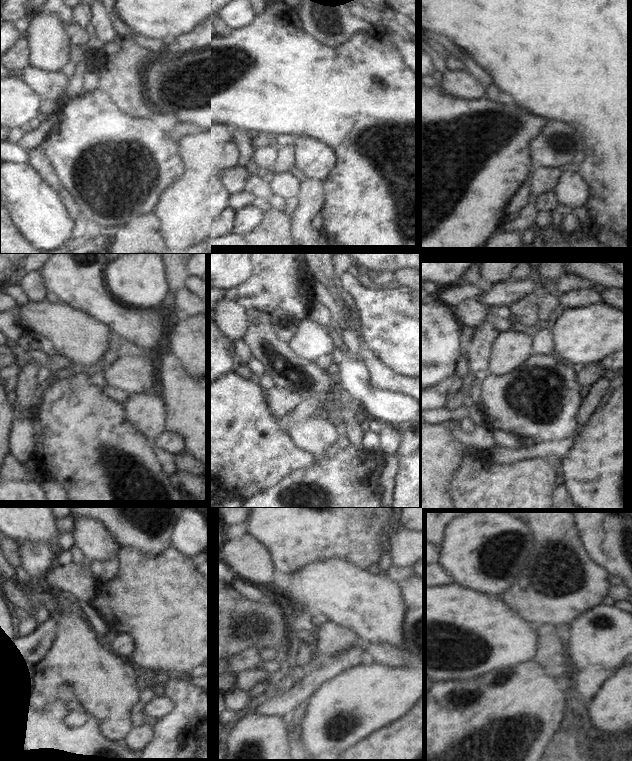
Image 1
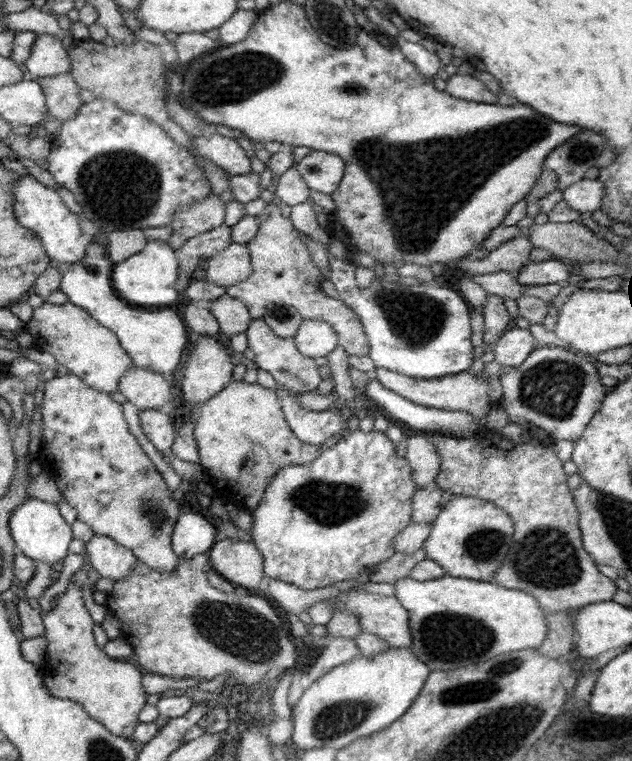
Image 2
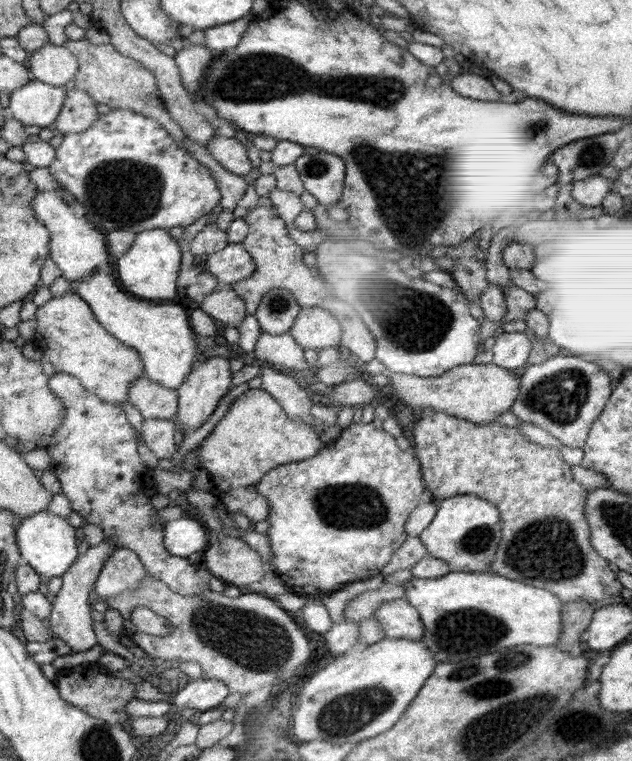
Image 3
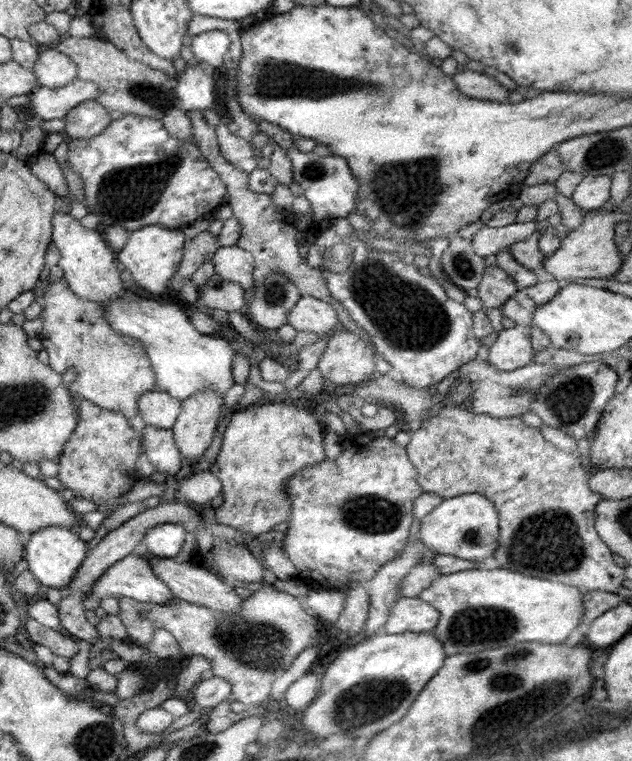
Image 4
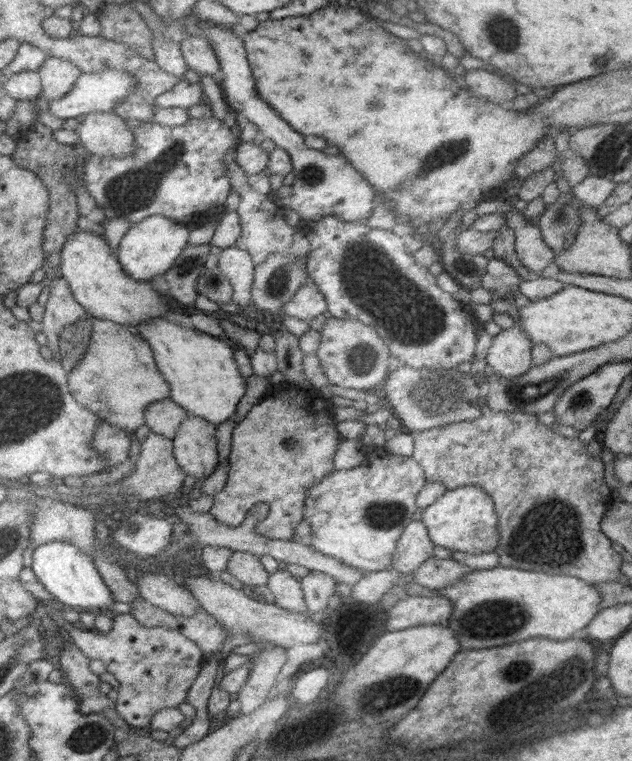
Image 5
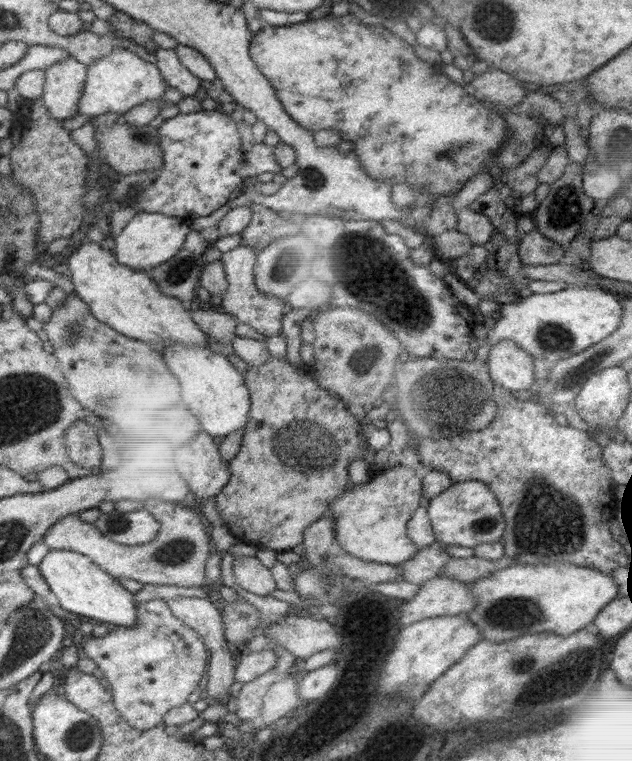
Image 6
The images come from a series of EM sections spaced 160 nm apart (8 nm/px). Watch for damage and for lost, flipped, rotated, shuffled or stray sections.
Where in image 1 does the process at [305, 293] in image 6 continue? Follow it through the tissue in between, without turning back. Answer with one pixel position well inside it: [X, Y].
[311, 341]

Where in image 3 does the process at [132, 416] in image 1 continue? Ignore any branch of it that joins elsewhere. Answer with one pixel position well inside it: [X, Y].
[160, 437]

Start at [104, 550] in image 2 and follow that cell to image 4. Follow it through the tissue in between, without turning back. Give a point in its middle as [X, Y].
[130, 577]

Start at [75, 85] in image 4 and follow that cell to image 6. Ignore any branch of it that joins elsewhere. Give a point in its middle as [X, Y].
[114, 84]

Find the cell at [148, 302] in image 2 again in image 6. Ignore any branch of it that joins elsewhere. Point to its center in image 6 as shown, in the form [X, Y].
[151, 239]

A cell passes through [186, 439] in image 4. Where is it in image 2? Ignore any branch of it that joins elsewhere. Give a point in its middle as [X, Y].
[210, 370]

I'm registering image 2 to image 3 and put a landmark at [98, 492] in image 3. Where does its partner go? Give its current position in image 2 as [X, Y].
[98, 492]

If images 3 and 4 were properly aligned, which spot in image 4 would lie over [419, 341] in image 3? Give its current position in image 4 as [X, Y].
[419, 341]

